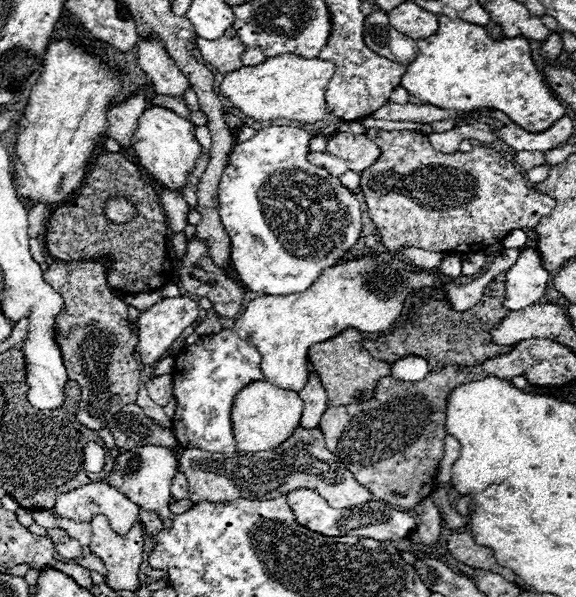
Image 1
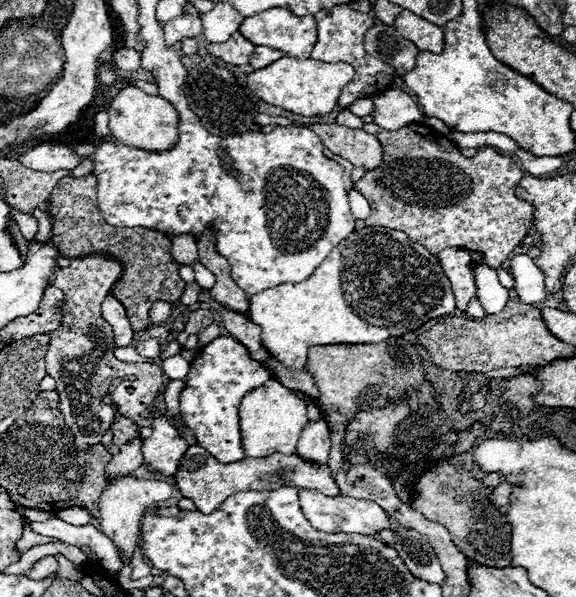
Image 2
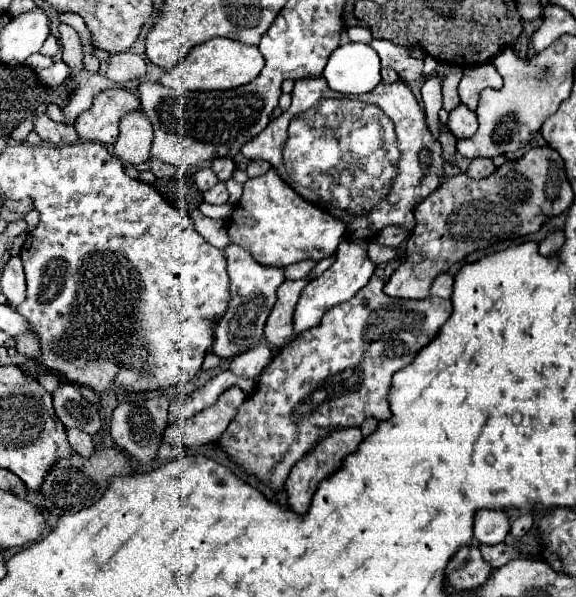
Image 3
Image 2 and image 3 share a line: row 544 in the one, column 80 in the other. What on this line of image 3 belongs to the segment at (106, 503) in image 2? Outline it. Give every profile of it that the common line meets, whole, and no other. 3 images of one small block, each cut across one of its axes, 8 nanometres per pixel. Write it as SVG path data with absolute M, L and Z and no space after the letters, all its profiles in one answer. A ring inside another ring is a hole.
M102 90L90 110L78 116L74 124L82 140L114 144L118 138L118 124L128 114L140 110L140 98L130 90Z

